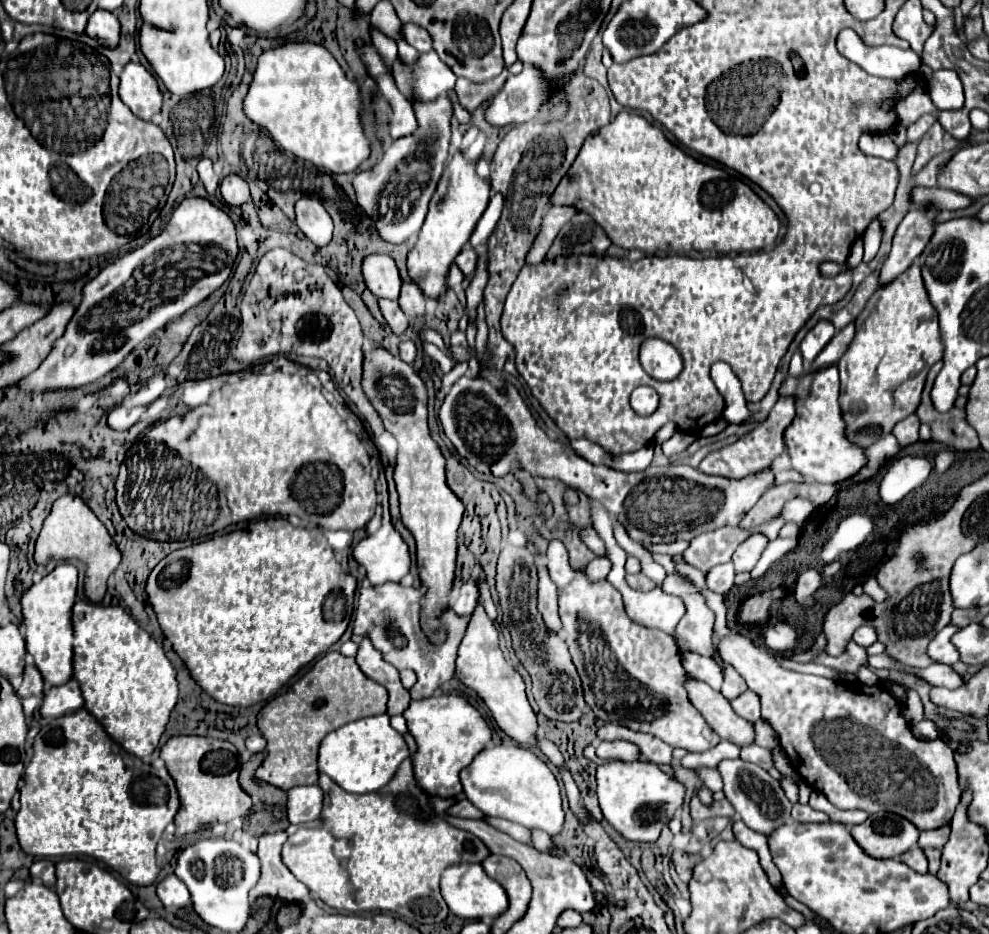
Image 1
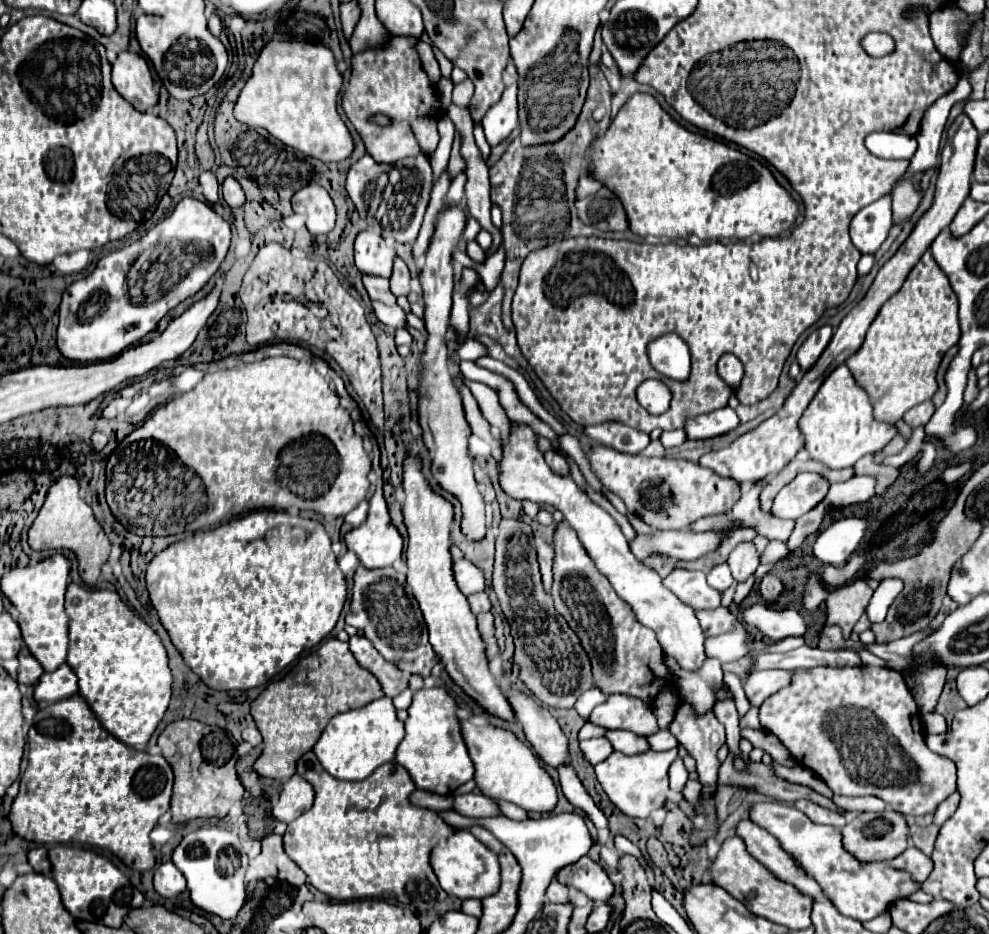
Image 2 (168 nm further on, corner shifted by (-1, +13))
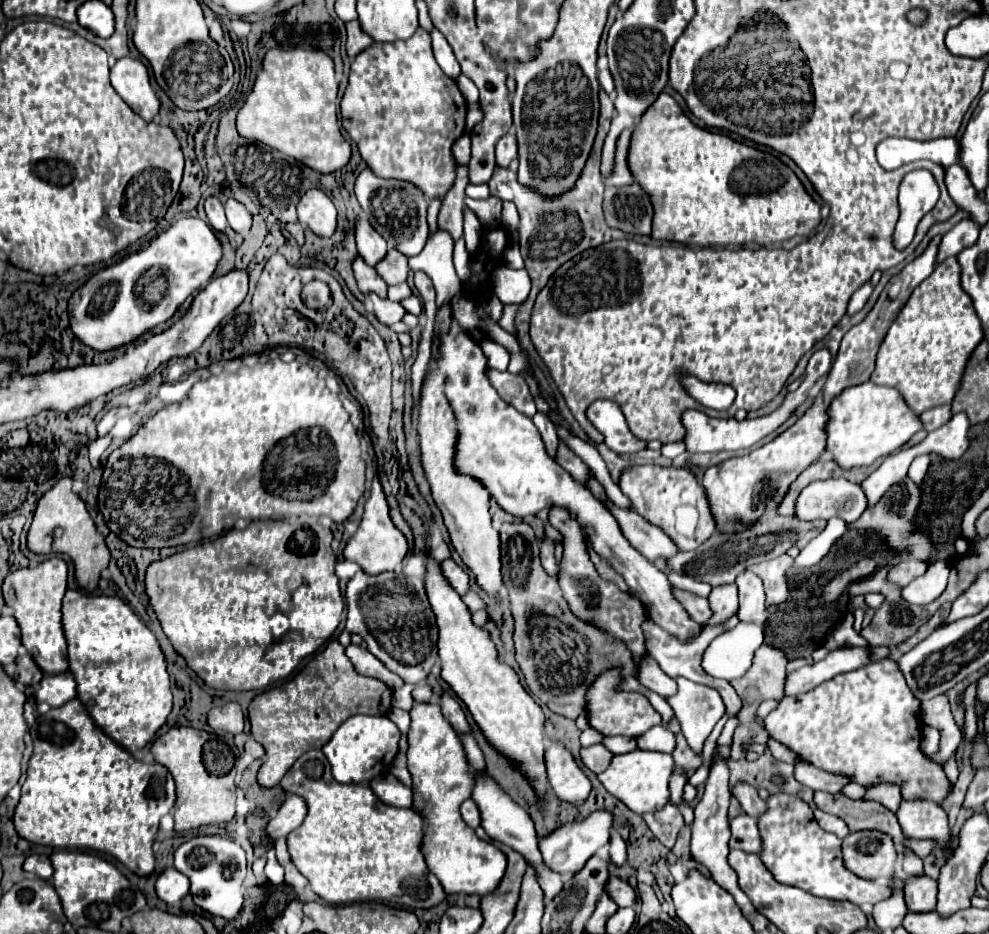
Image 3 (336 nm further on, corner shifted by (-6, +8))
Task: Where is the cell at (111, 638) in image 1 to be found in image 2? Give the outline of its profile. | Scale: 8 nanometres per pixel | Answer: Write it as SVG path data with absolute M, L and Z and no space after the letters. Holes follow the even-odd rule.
M74 582L68 584L66 590L66 614L70 618L70 646L66 662L78 676L80 696L88 702L100 724L120 742L128 746L146 744L162 720L172 696L168 656L158 634L122 602L118 592L90 590Z

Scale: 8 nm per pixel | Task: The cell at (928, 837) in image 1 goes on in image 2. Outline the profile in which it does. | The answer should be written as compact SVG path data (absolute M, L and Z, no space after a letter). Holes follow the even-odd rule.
M956 790L954 794L950 794L950 796L938 806L938 810L936 810L936 814L934 814L934 824L936 824L936 826L942 826L942 824L956 812L958 804L960 804L960 792Z

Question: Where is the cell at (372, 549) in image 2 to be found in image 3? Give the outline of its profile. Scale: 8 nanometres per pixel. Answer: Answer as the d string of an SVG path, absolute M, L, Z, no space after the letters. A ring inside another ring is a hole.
M379 477L373 479L369 497L365 501L363 521L361 521L357 533L347 541L343 555L345 555L345 559L359 563L361 569L367 571L369 575L377 575L377 573L383 573L383 571L393 571L403 561L403 557L407 555L407 539L393 525L393 521L389 517L389 507L387 507L387 499L385 499L383 487L379 483Z

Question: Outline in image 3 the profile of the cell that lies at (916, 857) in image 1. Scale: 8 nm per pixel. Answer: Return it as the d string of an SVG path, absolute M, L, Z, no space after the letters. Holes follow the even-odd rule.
M929 875L905 877L903 897L909 911L933 911L937 901L937 881Z

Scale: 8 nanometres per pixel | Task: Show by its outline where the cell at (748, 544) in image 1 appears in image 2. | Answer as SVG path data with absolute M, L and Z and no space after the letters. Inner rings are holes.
M752 542L738 544L736 550L728 556L728 566L730 566L730 572L736 582L746 582L756 572L758 564L760 564L760 560L758 560L758 554L756 554Z

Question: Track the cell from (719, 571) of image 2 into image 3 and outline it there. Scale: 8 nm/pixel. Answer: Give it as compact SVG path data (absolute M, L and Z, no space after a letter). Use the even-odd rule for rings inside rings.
M735 583L713 587L711 595L709 595L709 603L711 603L711 609L713 609L713 617L711 617L709 625L719 625L719 623L727 621L737 611L735 599L737 599Z

